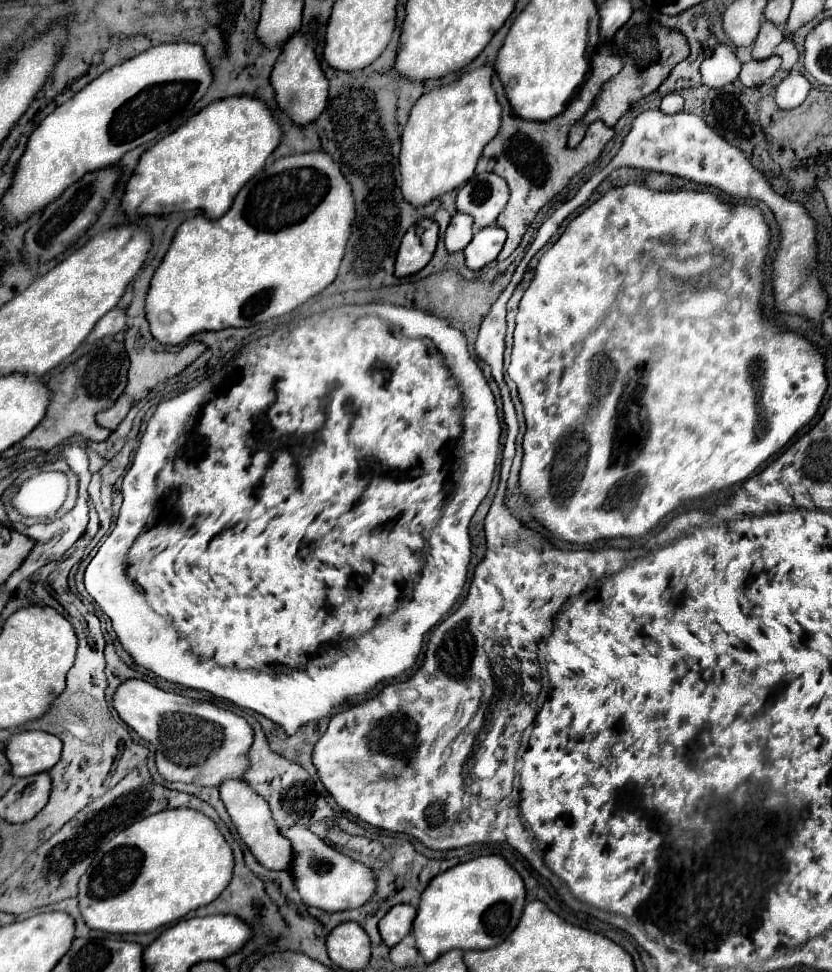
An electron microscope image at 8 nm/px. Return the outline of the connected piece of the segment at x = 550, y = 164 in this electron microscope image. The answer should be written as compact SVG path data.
M613 42L599 44L591 58L591 74L585 80L585 84L581 86L579 94L569 102L565 112L561 112L559 116L555 116L547 122L535 122L535 120L525 120L525 118L517 116L505 96L499 76L495 74L493 88L503 106L503 122L501 122L501 130L497 132L495 140L491 140L491 144L487 144L487 148L483 150L483 156L497 158L493 172L499 174L509 184L509 190L511 190L511 198L495 222L497 226L507 230L507 242L505 242L503 250L499 252L497 260L505 260L519 246L523 234L527 232L527 228L533 222L533 218L537 216L537 212L555 194L559 194L573 180L575 174L579 174L587 164L593 164L599 158L599 154L603 152L605 144L613 138L613 134L615 134L613 128L605 126L603 122L595 122L595 124L591 124L591 128L587 130L585 138L581 140L581 144L577 148L567 148L567 134L569 134L571 126L585 116L585 112L593 104L595 96L599 94L601 86L609 78L613 78L621 68L623 68L623 60L621 60L617 48L613 46Z

